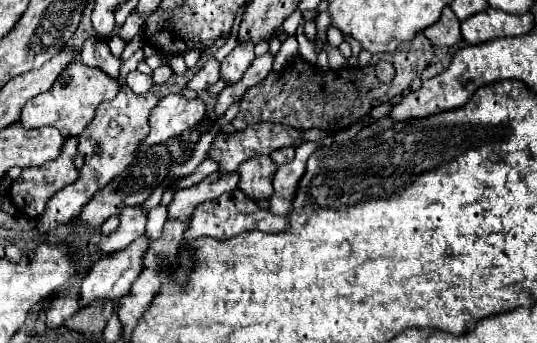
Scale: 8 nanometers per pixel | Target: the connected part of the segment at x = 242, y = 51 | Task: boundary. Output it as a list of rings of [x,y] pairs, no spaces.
[[[238,43],[236,49],[220,63],[220,79],[226,81],[226,85],[234,85],[242,79],[246,69],[254,61],[254,43]]]

